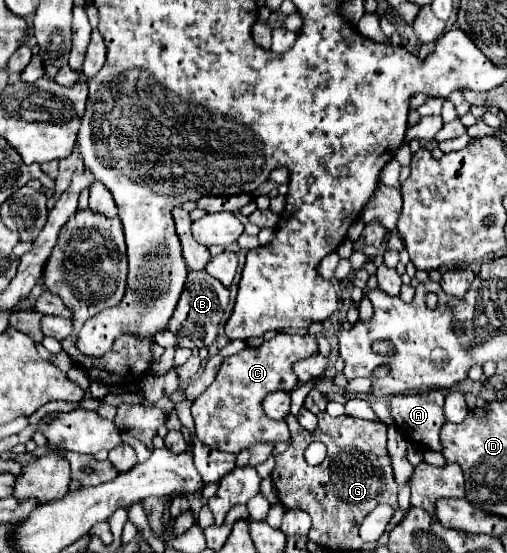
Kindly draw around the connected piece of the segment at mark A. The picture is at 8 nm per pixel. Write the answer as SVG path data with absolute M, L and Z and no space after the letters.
M432 389L424 395L398 395L398 397L392 397L392 401L390 401L392 417L398 425L398 429L402 431L402 435L426 451L438 451L438 453L442 451L440 429L446 423L442 405L444 405L444 393L440 389Z

